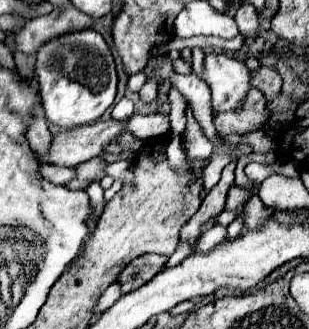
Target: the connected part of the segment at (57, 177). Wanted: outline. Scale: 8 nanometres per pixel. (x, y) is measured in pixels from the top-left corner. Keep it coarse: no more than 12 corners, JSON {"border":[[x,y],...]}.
{"border":[[40,166],[40,178],[52,184],[66,184],[74,168]]}

